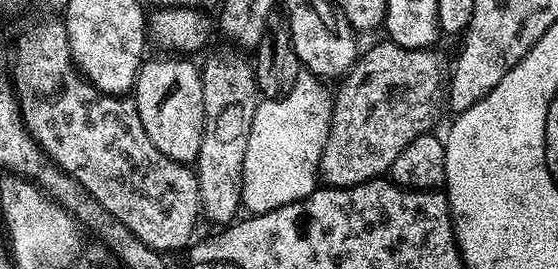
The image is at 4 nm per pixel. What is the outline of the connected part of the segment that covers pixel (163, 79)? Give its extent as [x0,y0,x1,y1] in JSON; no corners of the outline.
[135,57,205,165]

